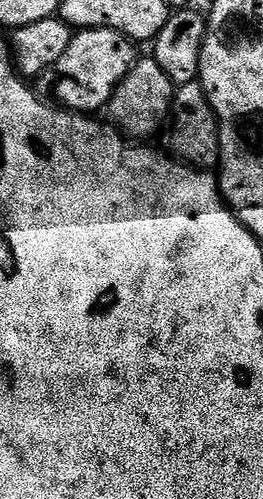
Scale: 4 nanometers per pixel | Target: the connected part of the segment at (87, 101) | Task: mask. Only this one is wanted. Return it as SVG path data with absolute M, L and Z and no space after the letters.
M81 29L72 36L65 55L57 59L50 68L43 70L42 92L52 93L64 109L73 113L98 114L98 109L106 110L111 102L115 88L123 81L125 75L135 66L137 60L136 42L116 29Z

